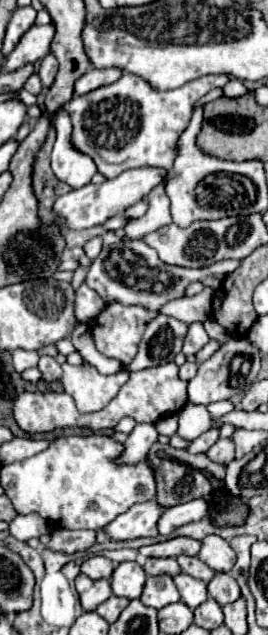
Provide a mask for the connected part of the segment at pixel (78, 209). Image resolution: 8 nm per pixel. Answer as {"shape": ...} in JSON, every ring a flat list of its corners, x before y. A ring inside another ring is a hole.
{"shape":[[140,167,140,169,128,169,116,179,108,179,102,185,86,185,82,189,74,189,62,197,58,197,52,205,52,211,64,219,68,229,90,229,96,225,102,225,106,219,118,215,120,211,128,209,132,203,138,203,156,187,156,183,162,183,166,177,166,171,160,171,156,167]]}

